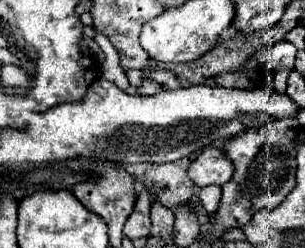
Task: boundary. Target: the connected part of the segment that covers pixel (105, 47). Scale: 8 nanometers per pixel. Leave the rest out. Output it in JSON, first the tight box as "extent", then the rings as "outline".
{"extent":[95,34,129,90],"outline":[[[101,34],[95,36],[95,42],[99,44],[99,48],[105,52],[105,62],[101,66],[101,78],[105,80],[111,80],[115,86],[119,86],[121,90],[125,90],[129,86],[127,82],[127,76],[125,76],[125,70],[121,68],[119,64],[119,56],[117,56],[117,50],[109,44],[109,40],[105,40]]]}

